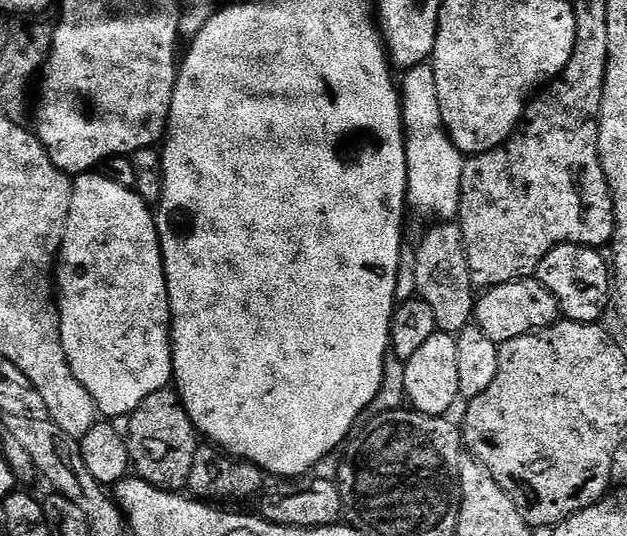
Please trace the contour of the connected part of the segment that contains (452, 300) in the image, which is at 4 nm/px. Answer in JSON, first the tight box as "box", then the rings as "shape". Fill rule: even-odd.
{"box":[414,222,478,334],"shape":[[[444,222],[421,242],[414,253],[416,262],[416,290],[419,299],[434,310],[437,329],[458,334],[473,323],[478,299],[477,289],[470,278],[470,266],[464,249],[464,235],[459,223]]]}

